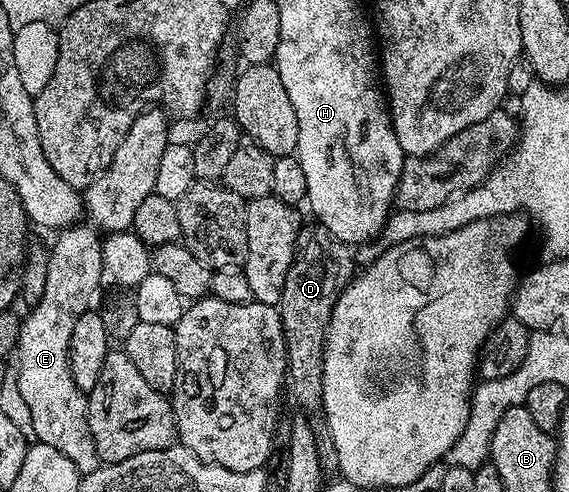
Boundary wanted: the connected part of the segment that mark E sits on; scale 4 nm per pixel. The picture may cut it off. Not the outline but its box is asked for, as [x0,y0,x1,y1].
[16,227,104,474]

